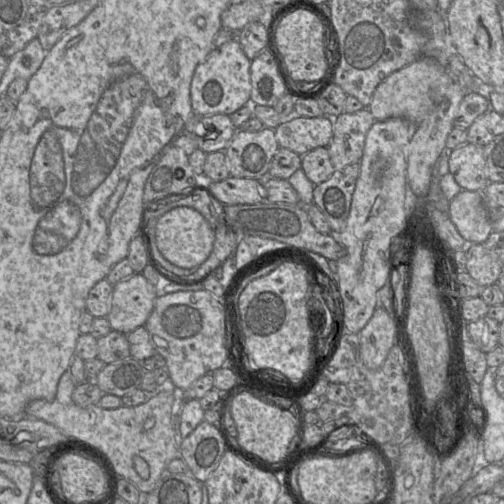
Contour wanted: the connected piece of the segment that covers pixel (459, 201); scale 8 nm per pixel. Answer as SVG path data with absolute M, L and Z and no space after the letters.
M462 190L450 201L448 215L467 244L484 243L492 233L481 192Z

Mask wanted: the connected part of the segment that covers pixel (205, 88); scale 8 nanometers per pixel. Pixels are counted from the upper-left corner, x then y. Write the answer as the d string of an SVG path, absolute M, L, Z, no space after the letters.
M234 38L214 47L196 67L191 82L191 105L194 114L207 116L231 115L248 103L251 103L251 60Z

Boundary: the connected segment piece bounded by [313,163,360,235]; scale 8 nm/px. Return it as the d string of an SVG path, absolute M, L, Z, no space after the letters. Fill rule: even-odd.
M360 163L335 170L326 181L314 185L313 203L326 217L332 234L339 234L350 212Z

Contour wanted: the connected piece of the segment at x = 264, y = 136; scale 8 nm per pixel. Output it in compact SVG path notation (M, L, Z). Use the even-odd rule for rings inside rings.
M263 127L258 131L237 130L225 149L230 176L265 178L279 147L272 128Z

